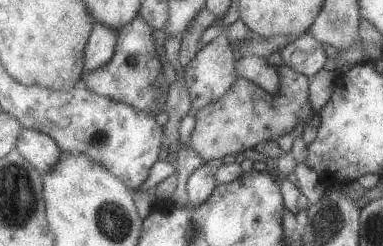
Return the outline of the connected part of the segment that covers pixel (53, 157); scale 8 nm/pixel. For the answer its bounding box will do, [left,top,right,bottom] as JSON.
[16,127,62,174]

